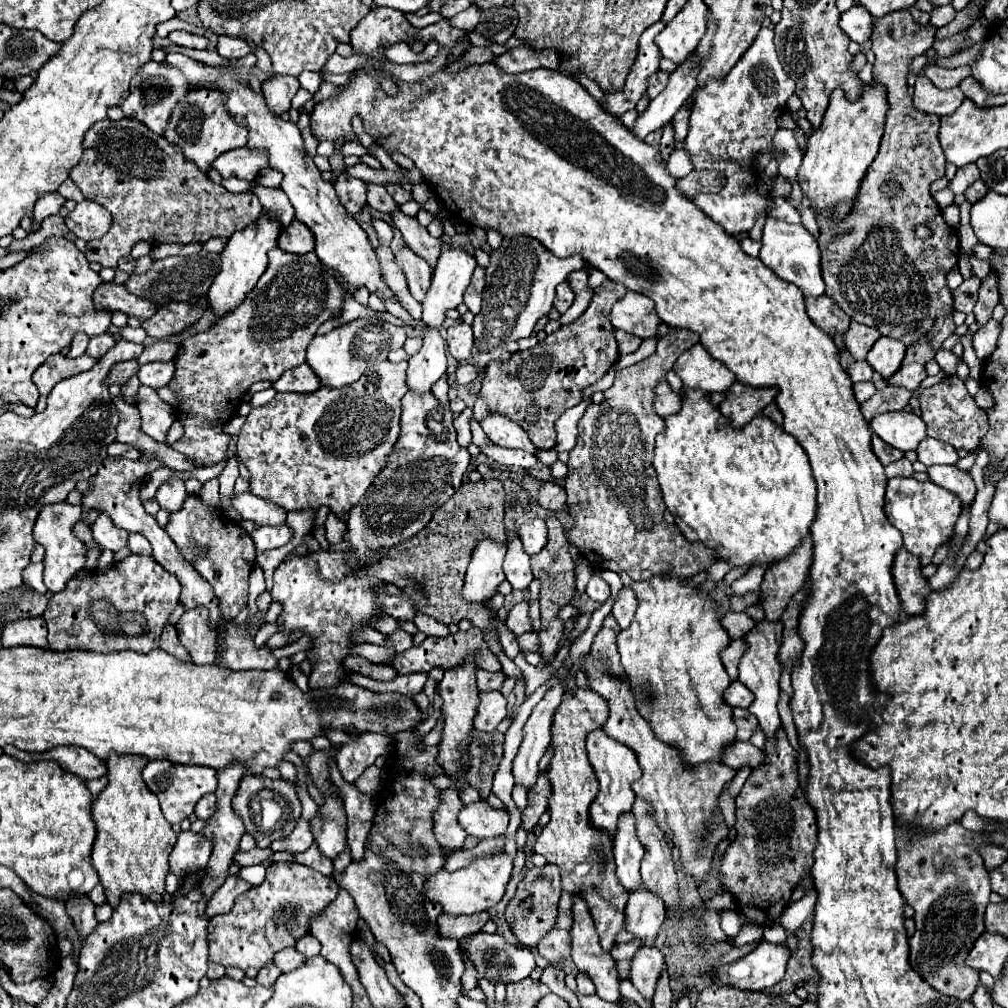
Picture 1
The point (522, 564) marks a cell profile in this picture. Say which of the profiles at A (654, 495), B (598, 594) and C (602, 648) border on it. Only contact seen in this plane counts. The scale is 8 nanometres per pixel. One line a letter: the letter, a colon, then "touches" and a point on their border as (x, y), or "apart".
A: apart
B: apart
C: apart

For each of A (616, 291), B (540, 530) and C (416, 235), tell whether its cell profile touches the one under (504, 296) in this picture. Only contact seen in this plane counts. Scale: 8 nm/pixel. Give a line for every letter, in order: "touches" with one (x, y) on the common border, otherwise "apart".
A: touches (501, 361)
B: apart
C: apart

